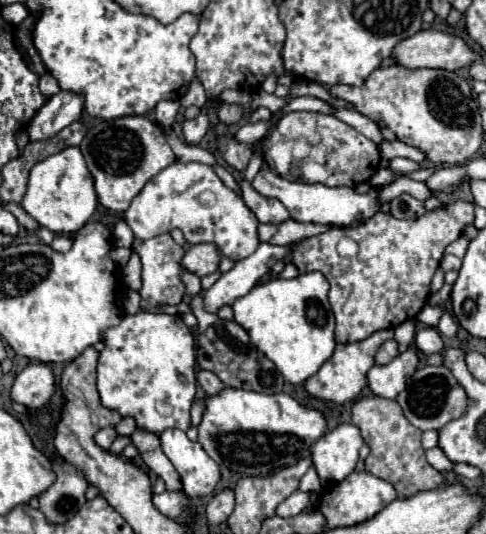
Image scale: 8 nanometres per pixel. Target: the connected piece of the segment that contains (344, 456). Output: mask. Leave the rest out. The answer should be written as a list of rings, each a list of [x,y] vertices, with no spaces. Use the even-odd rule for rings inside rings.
[[[341,424],[311,446],[313,466],[323,486],[341,482],[355,470],[361,444],[363,438],[359,428],[353,424]]]

